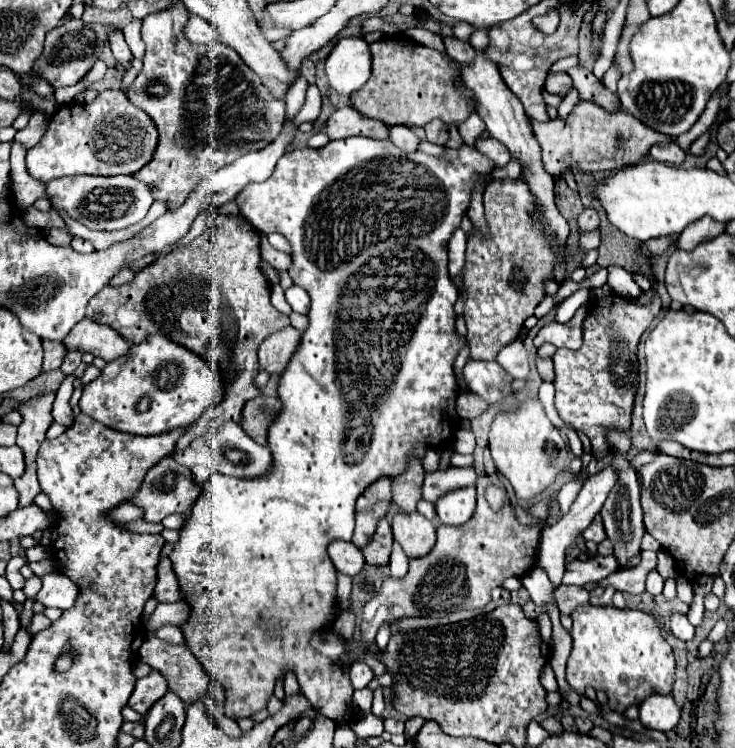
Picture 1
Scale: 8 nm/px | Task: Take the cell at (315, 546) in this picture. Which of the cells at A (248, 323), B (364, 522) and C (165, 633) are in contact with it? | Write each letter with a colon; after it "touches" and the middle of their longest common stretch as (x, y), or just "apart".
A: touches (252, 224)
B: touches (354, 526)
C: touches (183, 636)

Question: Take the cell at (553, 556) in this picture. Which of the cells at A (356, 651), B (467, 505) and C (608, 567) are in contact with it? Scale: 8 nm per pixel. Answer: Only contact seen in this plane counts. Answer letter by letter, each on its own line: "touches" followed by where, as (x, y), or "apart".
A: touches (536, 547)
B: apart
C: touches (563, 573)

